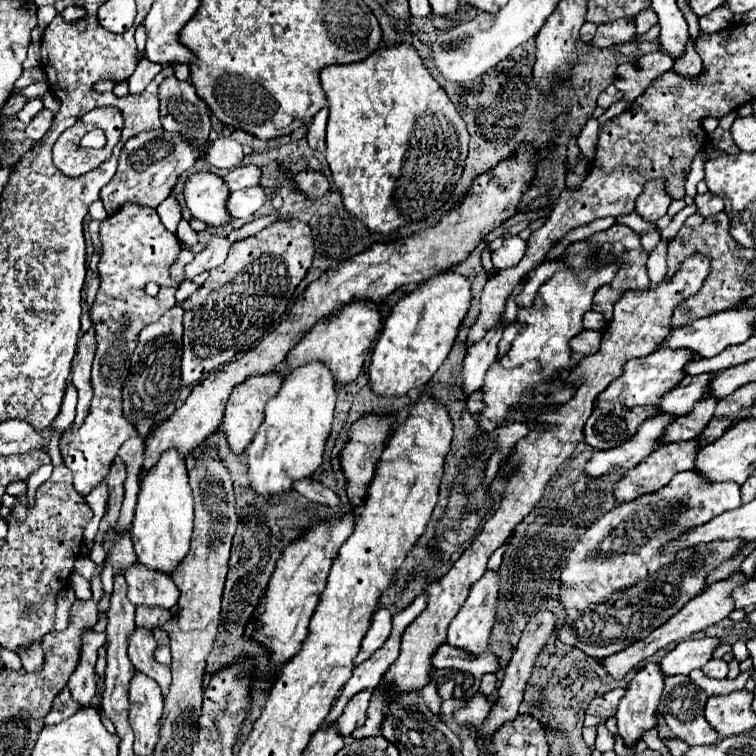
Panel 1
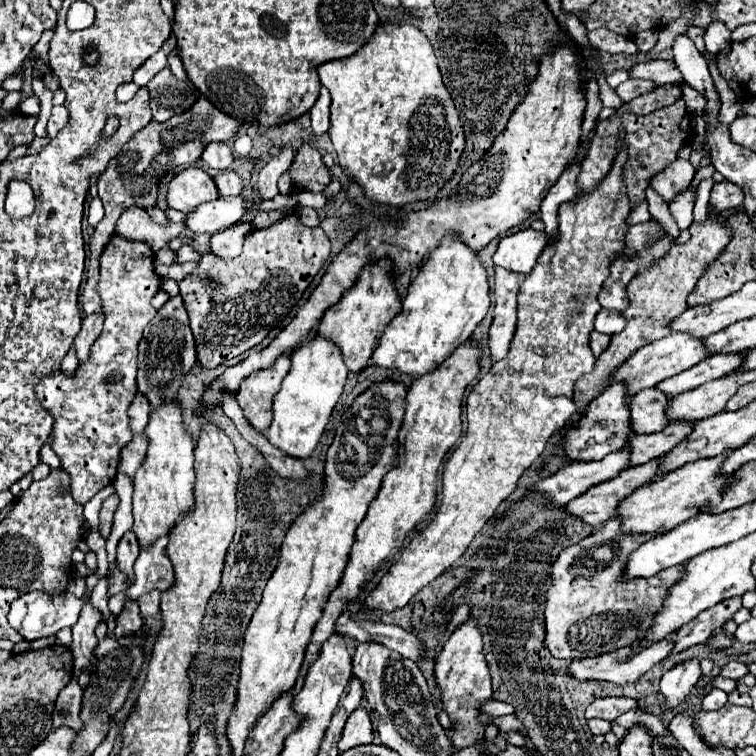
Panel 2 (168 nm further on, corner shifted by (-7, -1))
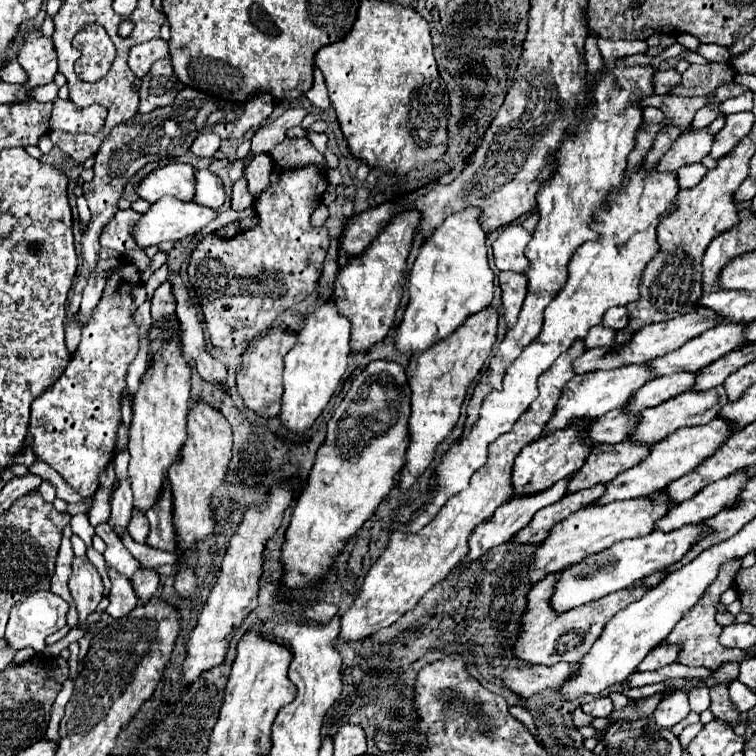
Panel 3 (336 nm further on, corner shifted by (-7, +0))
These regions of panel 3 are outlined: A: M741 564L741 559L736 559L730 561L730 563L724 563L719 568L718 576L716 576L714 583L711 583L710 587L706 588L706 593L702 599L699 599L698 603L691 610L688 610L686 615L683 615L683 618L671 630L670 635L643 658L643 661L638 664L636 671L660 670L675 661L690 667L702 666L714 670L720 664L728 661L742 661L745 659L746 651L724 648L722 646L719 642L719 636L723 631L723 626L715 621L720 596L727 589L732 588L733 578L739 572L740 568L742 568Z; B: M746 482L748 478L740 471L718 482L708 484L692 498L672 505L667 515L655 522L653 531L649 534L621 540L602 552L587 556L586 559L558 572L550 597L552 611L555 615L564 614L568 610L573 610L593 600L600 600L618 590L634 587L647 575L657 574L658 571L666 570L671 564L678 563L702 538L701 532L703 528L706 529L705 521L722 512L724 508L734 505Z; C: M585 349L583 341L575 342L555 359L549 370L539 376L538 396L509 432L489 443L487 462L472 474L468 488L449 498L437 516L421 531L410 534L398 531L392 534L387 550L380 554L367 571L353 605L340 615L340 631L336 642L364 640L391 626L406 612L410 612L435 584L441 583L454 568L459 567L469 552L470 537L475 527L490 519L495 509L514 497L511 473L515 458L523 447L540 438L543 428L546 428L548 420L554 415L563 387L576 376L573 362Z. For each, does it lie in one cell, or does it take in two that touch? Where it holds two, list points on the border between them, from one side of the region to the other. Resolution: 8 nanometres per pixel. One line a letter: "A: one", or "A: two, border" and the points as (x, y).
A: two, border (661, 644), (673, 644), (677, 648), (676, 660)
B: two, border (704, 522), (688, 523), (667, 532), (653, 531)
C: one

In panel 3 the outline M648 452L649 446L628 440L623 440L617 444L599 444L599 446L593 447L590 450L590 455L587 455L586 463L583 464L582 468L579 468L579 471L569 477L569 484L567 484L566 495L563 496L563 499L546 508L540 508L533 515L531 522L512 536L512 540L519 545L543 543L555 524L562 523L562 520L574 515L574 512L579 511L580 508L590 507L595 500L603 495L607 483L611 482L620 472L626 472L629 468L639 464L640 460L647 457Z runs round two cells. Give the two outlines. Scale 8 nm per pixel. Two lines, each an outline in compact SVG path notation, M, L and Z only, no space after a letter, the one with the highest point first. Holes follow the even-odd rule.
M623 440L617 444L599 444L590 450L586 463L569 477L566 494L611 482L620 472L626 472L644 460L649 446Z
M596 484L592 488L566 494L562 500L556 501L555 504L540 508L533 515L531 522L512 536L512 540L519 545L543 543L555 524L562 523L562 520L574 515L574 512L579 511L580 508L590 507L595 500L603 495L605 489L605 484Z

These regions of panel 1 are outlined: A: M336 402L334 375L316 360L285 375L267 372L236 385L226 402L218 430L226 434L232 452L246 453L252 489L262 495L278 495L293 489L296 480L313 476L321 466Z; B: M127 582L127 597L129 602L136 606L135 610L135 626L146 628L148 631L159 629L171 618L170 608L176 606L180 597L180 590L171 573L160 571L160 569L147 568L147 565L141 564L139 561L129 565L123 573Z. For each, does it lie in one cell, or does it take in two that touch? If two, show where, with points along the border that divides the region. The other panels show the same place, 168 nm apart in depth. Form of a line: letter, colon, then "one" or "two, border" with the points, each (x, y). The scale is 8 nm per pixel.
A: two, border (284, 375), (276, 393), (265, 404), (261, 424), (251, 441), (244, 448), (244, 451)
B: two, border (136, 607), (142, 604), (150, 607), (164, 607), (169, 610)

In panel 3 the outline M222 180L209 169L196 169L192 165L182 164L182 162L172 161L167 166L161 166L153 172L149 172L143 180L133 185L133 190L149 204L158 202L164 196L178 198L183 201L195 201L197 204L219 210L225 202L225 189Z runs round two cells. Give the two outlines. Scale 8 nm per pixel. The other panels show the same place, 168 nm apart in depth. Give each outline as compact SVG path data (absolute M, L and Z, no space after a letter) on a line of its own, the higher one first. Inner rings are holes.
M172 161L149 172L143 180L133 185L133 190L149 204L158 202L164 196L183 201L194 201L195 169L192 165Z
M195 169L194 201L197 204L219 210L225 202L222 180L209 169Z

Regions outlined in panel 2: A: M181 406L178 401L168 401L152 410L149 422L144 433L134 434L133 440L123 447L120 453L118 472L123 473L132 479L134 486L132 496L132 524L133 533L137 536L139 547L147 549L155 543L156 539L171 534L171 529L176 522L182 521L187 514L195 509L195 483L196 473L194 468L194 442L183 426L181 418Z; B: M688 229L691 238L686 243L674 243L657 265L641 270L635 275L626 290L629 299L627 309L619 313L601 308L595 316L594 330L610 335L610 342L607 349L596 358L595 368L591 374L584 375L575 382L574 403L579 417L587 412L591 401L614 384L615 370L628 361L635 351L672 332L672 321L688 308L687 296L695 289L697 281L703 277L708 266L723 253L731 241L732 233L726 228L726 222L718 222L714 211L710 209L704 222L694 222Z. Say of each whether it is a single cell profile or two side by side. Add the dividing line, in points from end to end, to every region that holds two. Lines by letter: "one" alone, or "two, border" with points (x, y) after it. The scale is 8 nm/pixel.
A: two, border (144, 433), (147, 438), (146, 452), (142, 463), (132, 479)
B: two, border (622, 313), (625, 322), (624, 328), (610, 335)

